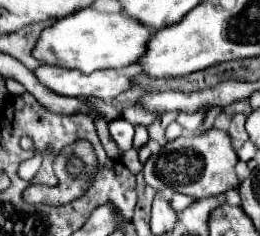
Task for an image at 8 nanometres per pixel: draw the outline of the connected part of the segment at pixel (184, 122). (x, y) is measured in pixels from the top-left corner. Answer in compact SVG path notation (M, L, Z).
M199 111L199 113L193 113L193 115L181 113L175 121L181 123L181 127L185 129L185 133L197 133L199 127L201 127L201 123L203 123L203 117L205 117L205 111Z

